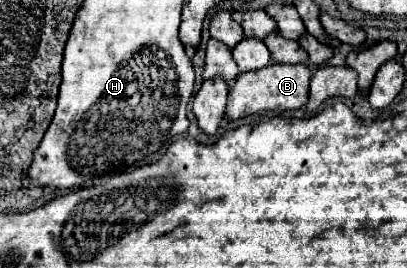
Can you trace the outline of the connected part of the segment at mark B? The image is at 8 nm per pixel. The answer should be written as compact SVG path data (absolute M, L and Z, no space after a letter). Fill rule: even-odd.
M272 63L264 69L240 73L234 85L228 93L228 107L226 115L230 119L242 119L246 115L258 113L258 111L286 111L286 109L298 109L308 101L308 83L310 83L310 67L306 63L296 65L282 65Z

